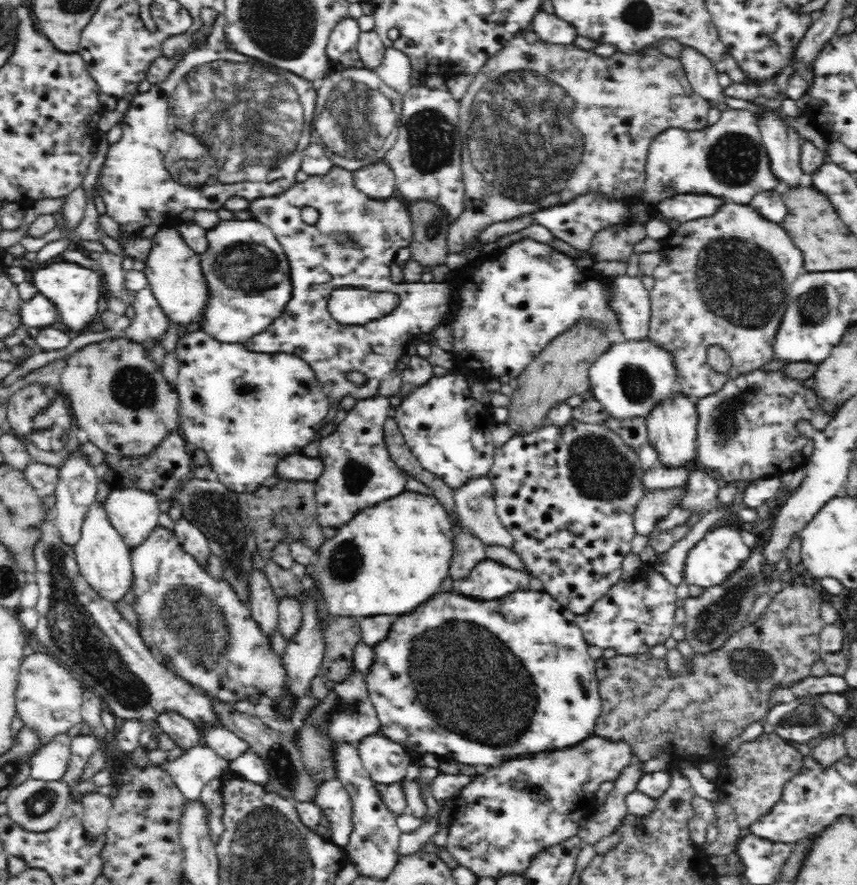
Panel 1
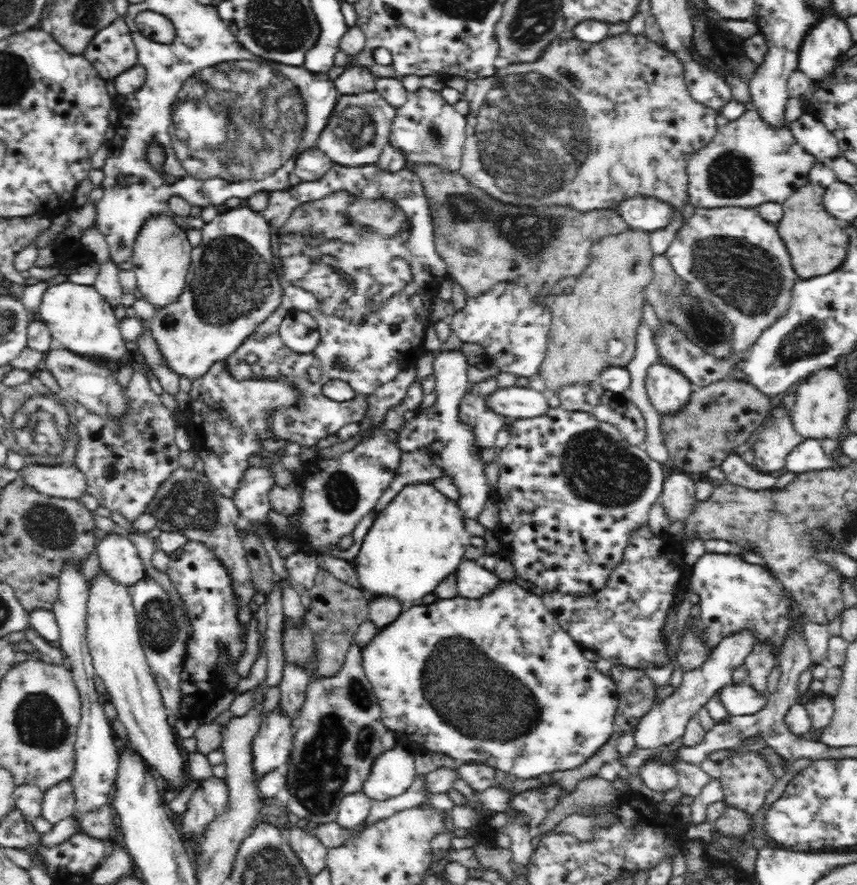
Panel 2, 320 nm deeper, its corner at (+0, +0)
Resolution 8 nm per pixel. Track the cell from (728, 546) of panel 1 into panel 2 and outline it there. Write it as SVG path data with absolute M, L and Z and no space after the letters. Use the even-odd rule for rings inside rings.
M706 552L693 565L692 590L700 596L699 616L704 641L715 648L717 642L728 633L740 629L756 631L756 642L772 641L775 652L789 627L788 603L790 596L782 584L774 578L772 570L762 564L750 564L742 554Z

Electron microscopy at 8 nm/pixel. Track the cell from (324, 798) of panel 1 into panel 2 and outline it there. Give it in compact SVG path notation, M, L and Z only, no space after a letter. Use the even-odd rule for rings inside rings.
M362 791L346 794L338 803L338 816L335 822L346 829L356 829L368 818L371 798Z

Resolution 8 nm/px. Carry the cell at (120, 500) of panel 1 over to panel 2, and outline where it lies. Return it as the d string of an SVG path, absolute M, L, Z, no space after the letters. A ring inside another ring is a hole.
M108 532L102 540L98 540L95 550L100 566L114 579L132 586L146 576L142 558L128 536Z

